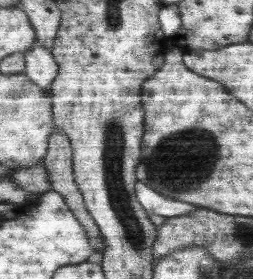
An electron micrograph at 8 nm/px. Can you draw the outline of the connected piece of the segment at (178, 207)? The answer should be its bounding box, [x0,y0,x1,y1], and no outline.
[135,181,201,218]

